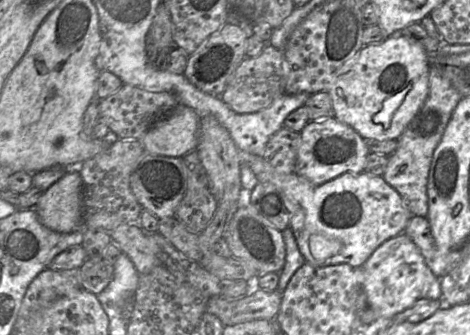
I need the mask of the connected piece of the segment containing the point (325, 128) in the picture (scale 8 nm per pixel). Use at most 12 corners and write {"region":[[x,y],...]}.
{"region":[[330,117],[300,134],[296,174],[365,172],[367,141]]}

